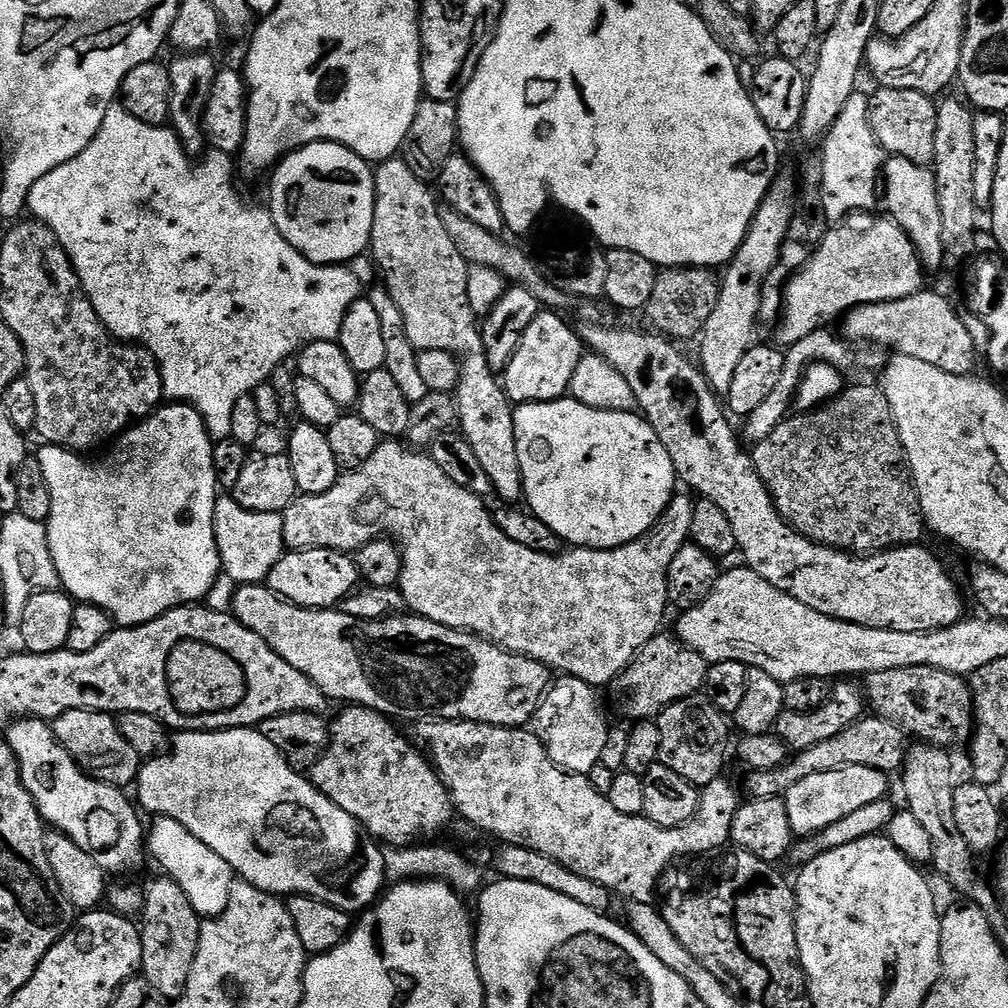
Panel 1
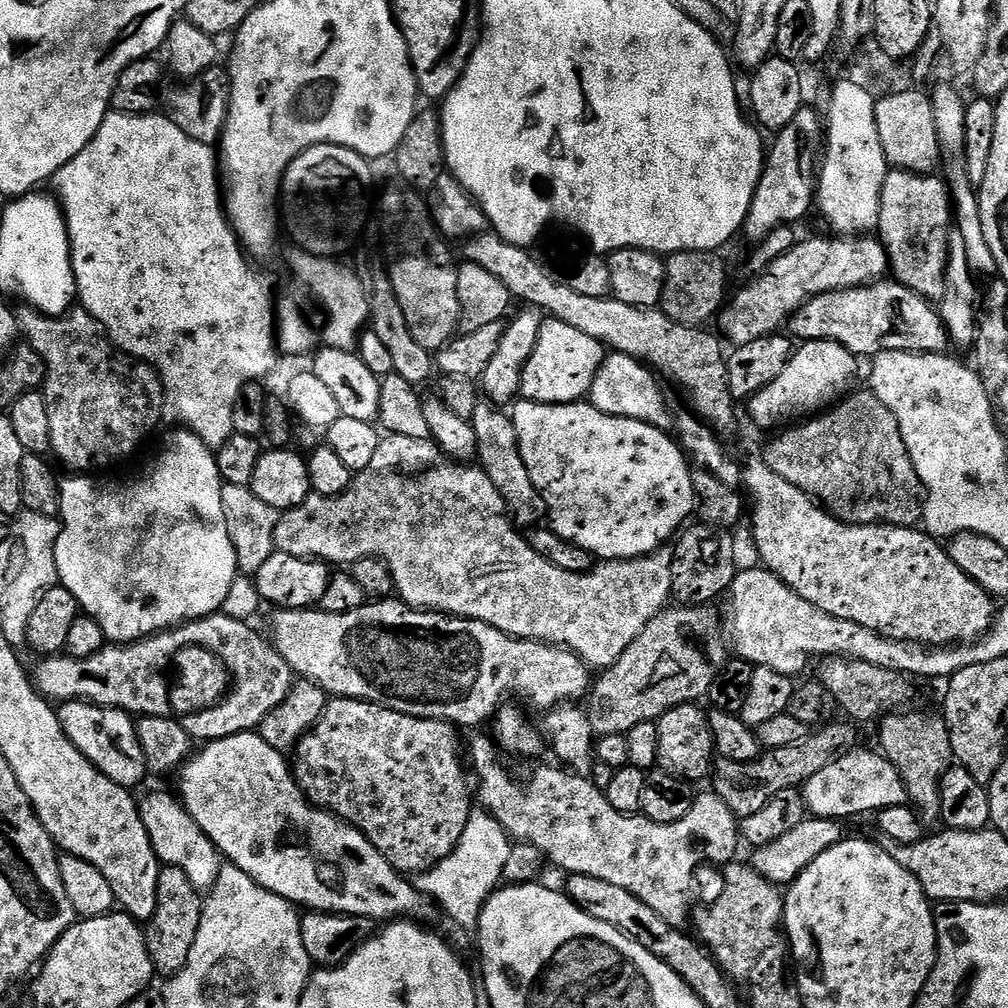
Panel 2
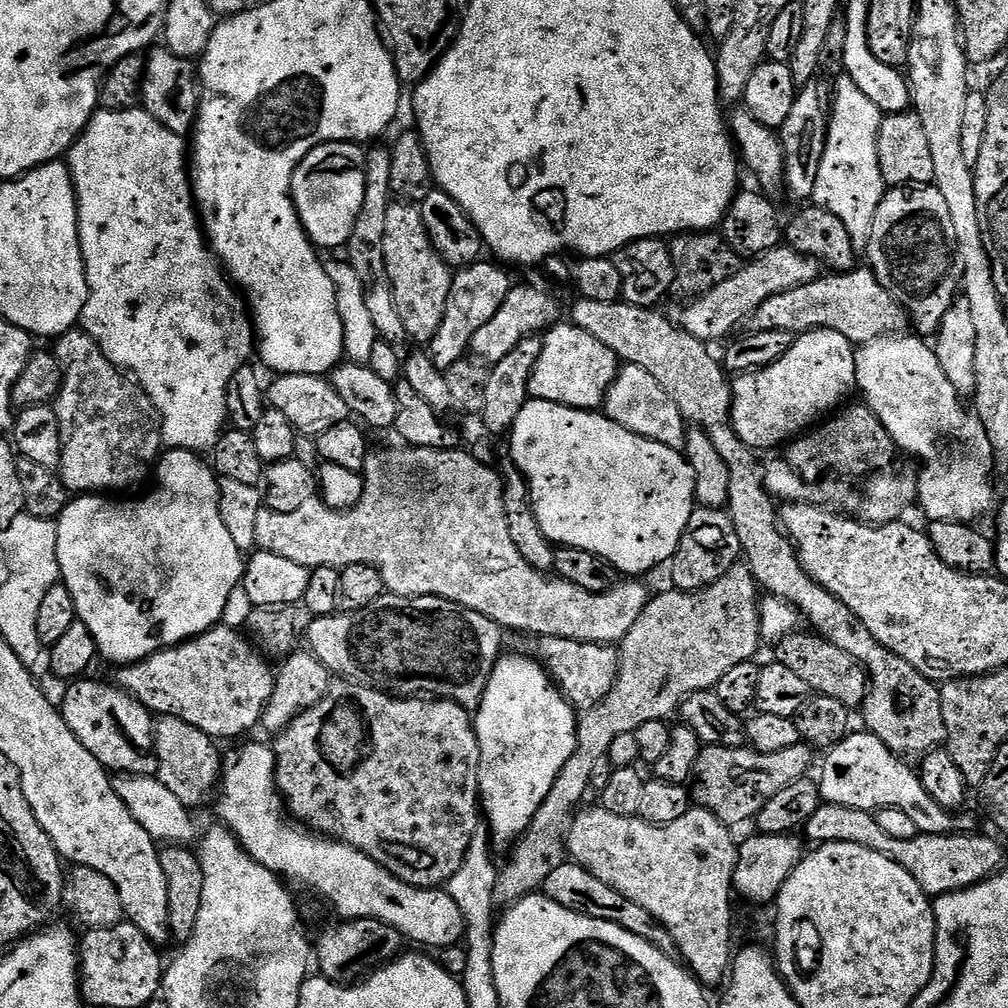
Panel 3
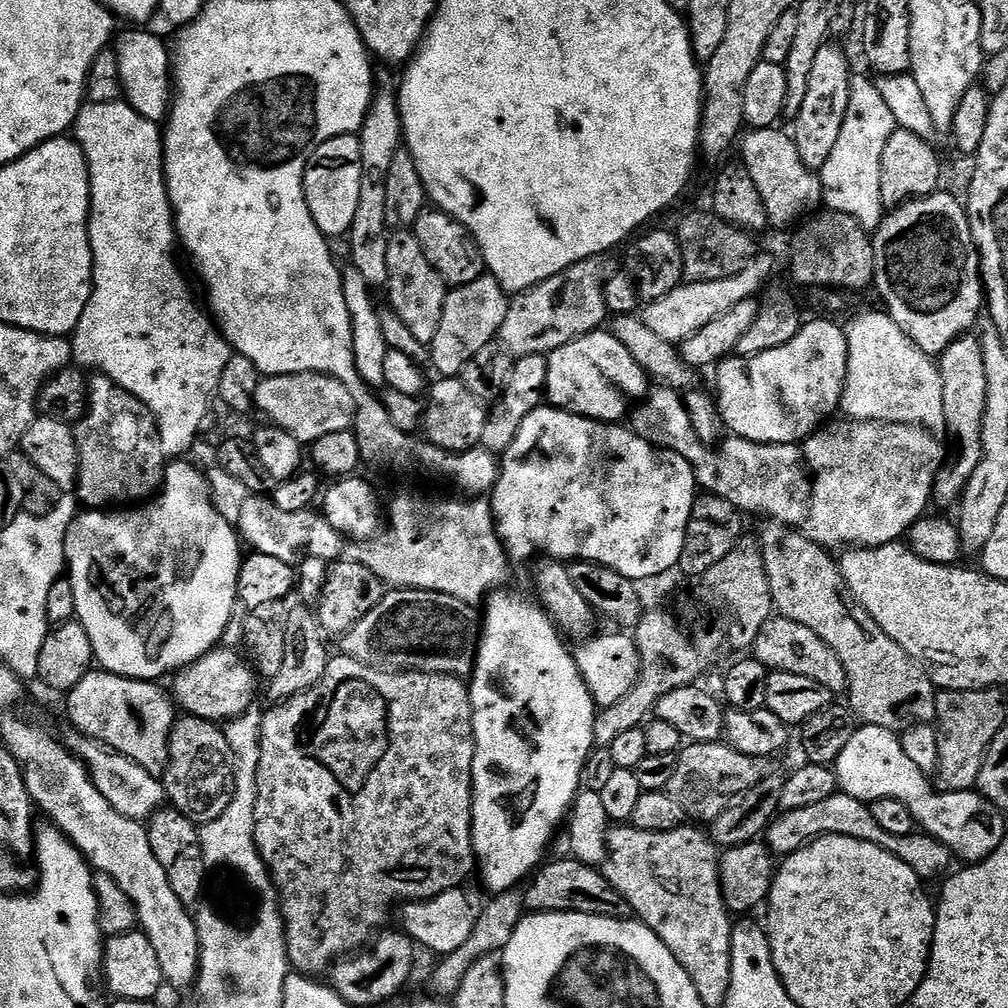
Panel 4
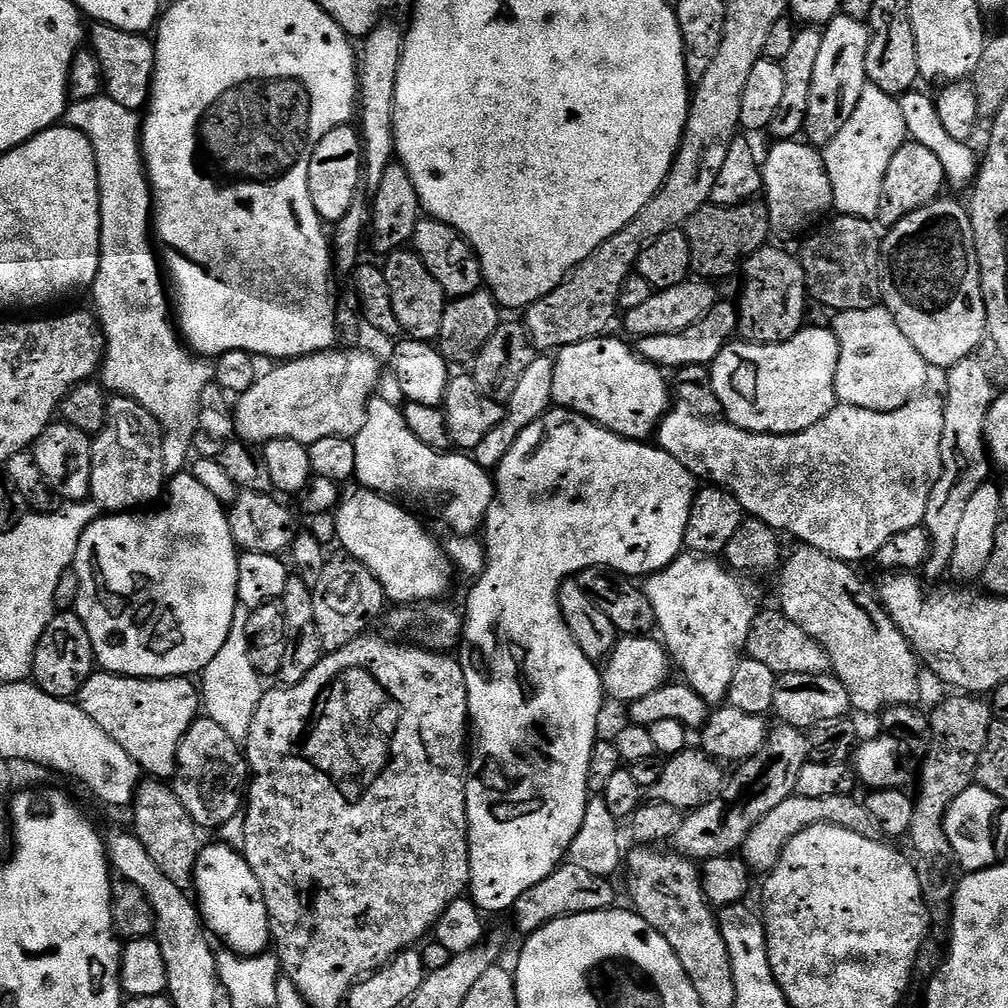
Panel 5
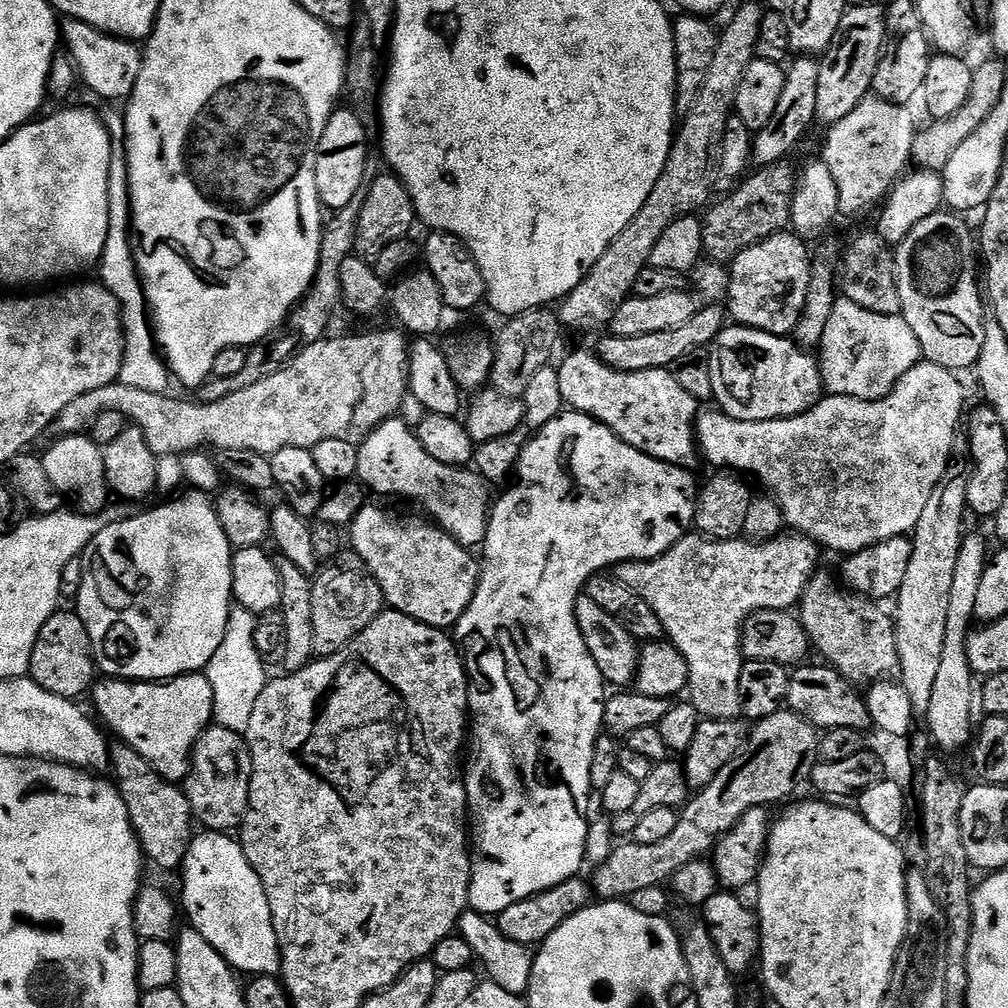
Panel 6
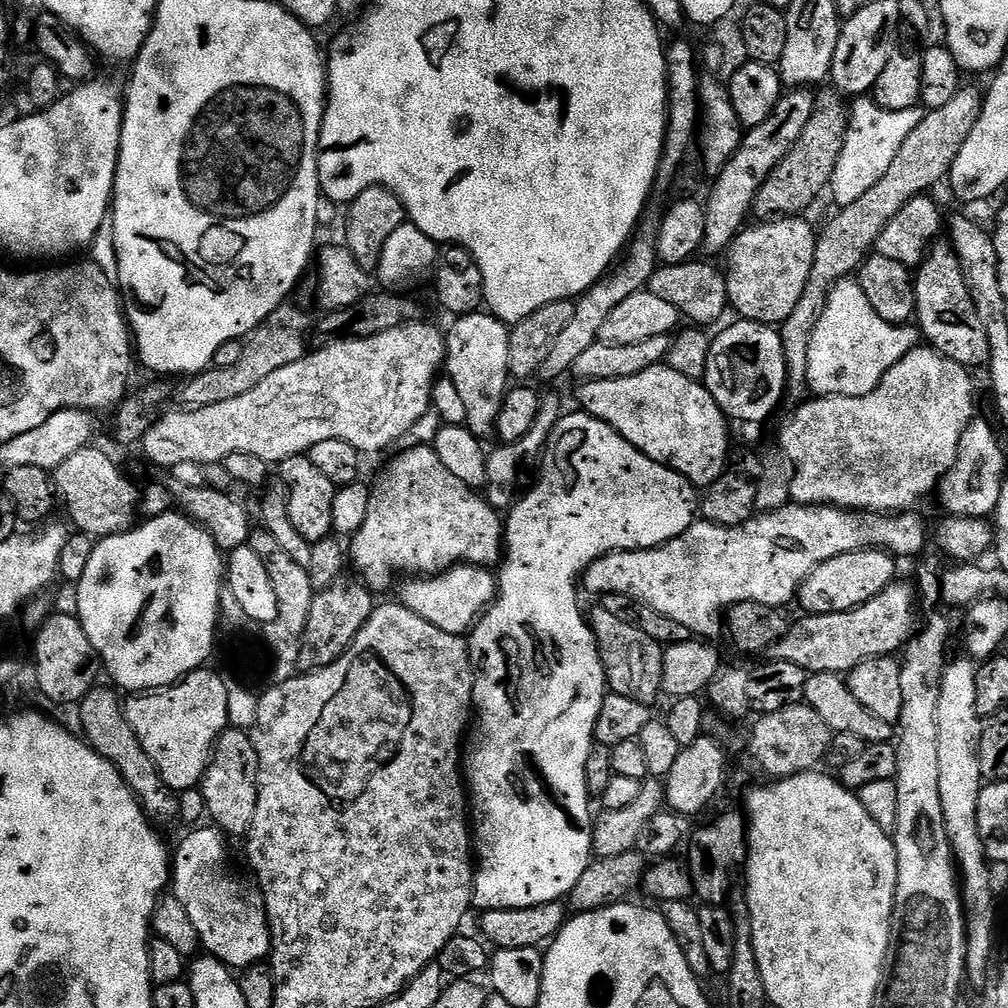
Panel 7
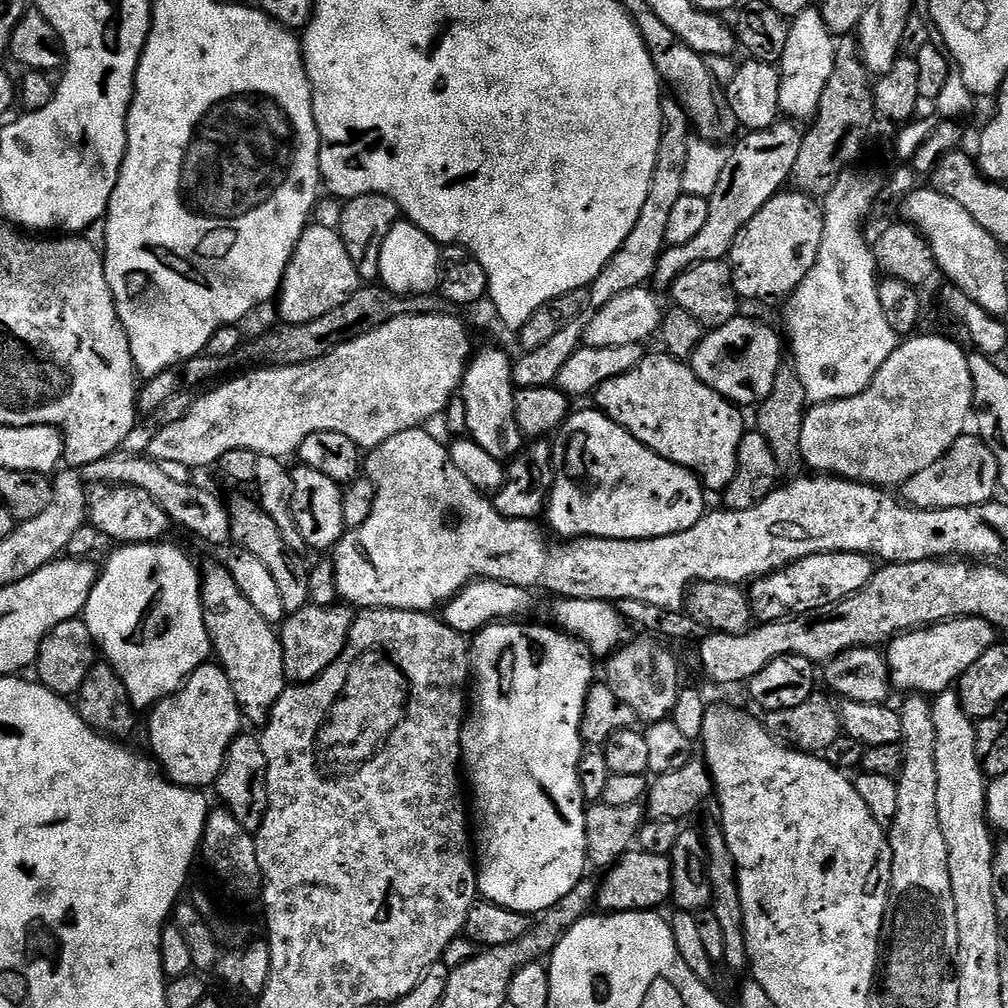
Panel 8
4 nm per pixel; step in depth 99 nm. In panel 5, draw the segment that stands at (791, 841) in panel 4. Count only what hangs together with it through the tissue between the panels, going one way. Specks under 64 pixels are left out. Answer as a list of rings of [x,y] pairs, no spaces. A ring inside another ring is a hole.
[[[834,794],[834,798],[806,798],[805,796],[792,795],[786,798],[779,806],[774,806],[766,818],[762,818],[754,830],[746,838],[742,849],[742,859],[753,873],[767,874],[771,872],[772,867],[780,861],[782,850],[794,838],[794,834],[800,834],[815,824],[833,824],[842,826],[846,830],[854,830],[854,834],[862,834],[862,838],[883,841],[885,839],[884,831],[870,818],[870,810],[863,799],[856,800],[855,795],[843,796]]]

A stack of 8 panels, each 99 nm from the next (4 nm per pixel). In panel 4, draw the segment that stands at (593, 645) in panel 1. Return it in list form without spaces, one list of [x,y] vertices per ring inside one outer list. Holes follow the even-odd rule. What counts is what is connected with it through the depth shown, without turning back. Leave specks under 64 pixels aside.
[[[404,492],[401,496],[396,496],[392,500],[392,505],[386,508],[386,527],[382,534],[375,538],[361,543],[356,546],[353,552],[350,552],[351,559],[362,562],[366,566],[370,566],[370,570],[374,570],[374,574],[378,574],[378,578],[384,581],[385,585],[391,586],[393,589],[401,588],[417,588],[418,590],[426,590],[427,592],[437,592],[438,594],[450,594],[450,598],[458,598],[462,602],[473,606],[479,605],[485,598],[492,595],[493,592],[503,589],[504,584],[508,580],[508,564],[510,565],[510,557],[504,550],[504,544],[500,540],[499,534],[496,532],[496,520],[492,517],[492,505],[484,498],[462,498],[464,500],[443,500],[440,496],[415,496],[412,492]],[[264,494],[249,495],[248,501],[246,501],[242,510],[242,518],[238,525],[238,535],[247,547],[249,544],[249,549],[252,552],[270,554],[270,558],[278,558],[281,562],[286,562],[293,566],[299,565],[300,561],[308,556],[310,558],[322,558],[331,562],[341,559],[345,555],[345,537],[341,536],[338,530],[334,530],[334,526],[330,526],[330,522],[319,511],[298,510],[297,512],[291,512],[290,510],[278,510],[275,502]]]

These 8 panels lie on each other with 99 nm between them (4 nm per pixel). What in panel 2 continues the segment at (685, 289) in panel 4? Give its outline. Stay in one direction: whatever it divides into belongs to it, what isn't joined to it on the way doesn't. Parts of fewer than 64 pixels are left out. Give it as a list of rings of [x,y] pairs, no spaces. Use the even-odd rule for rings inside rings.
[[[812,234],[801,244],[796,243],[767,268],[761,280],[746,285],[733,300],[731,297],[727,301],[726,307],[719,313],[718,321],[724,327],[722,336],[729,345],[739,346],[779,333],[791,316],[818,294],[861,288],[864,284],[885,279],[890,268],[888,255],[884,243],[875,235],[860,234],[855,238],[827,235]]]

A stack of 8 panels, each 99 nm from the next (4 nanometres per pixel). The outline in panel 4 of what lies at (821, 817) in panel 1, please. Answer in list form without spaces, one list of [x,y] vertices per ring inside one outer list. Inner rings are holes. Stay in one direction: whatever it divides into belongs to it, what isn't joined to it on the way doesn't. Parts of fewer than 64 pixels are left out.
[[[870,726],[857,727],[856,733],[846,742],[842,754],[838,754],[834,765],[836,782],[839,791],[850,798],[865,802],[894,798],[914,814],[917,825],[927,835],[942,842],[952,852],[953,857],[964,859],[964,862],[982,862],[1006,838],[1004,824],[1006,817],[987,800],[979,791],[945,792],[937,790],[933,781],[906,758],[900,738],[890,728]]]

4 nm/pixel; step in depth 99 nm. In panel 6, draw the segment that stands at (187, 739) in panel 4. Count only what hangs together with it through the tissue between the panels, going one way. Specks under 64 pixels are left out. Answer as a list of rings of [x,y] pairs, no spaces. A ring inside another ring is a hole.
[[[210,726],[200,735],[192,751],[192,765],[182,787],[192,807],[192,815],[205,829],[213,832],[235,833],[248,809],[252,755],[247,739],[234,730]]]

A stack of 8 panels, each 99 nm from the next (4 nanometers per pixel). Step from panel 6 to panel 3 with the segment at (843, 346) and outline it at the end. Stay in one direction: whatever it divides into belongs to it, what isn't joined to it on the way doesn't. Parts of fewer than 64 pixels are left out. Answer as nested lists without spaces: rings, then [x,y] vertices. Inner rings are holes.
[[[897,334],[883,336],[869,344],[859,345],[856,354],[856,388],[861,392],[863,403],[886,426],[896,442],[897,449],[913,452],[922,463],[924,470],[918,474],[918,504],[924,507],[929,521],[963,520],[976,522],[996,504],[996,492],[992,489],[994,461],[990,438],[986,434],[983,422],[975,411],[964,409],[961,393],[956,392],[942,374],[931,343],[925,342],[916,334]]]

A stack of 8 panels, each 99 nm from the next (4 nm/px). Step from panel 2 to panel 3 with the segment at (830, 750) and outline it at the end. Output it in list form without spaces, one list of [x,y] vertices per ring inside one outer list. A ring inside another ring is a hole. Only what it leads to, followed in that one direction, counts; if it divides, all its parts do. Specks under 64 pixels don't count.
[[[803,742],[775,754],[755,752],[751,746],[727,748],[709,744],[701,747],[690,781],[693,801],[729,826],[755,821],[762,806],[766,806],[774,794],[786,790],[790,782],[803,780],[811,773],[808,771],[812,768],[812,755],[813,749]]]

